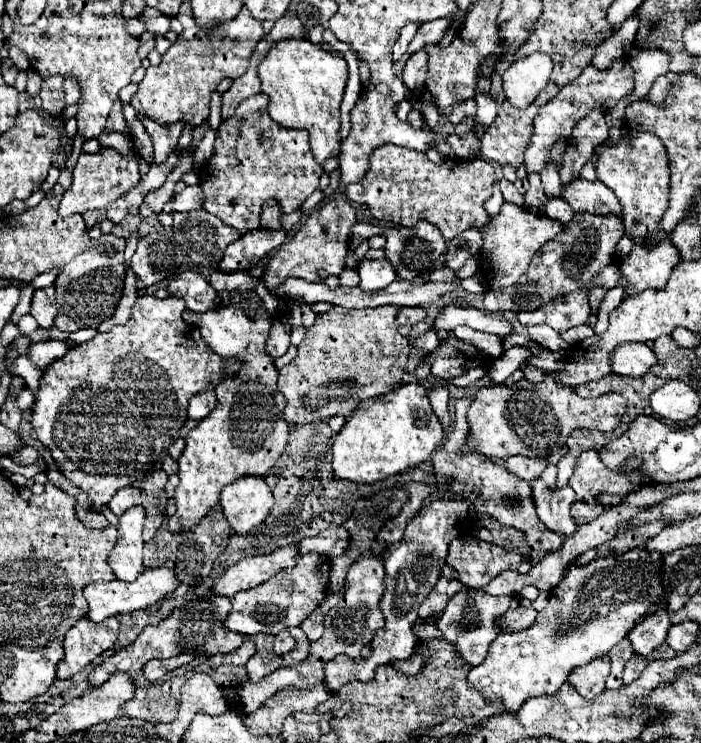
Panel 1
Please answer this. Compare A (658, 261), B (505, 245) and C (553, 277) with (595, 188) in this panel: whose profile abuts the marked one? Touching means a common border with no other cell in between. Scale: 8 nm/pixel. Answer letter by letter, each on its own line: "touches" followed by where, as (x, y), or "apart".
A: touches (613, 193)
B: apart
C: touches (598, 213)

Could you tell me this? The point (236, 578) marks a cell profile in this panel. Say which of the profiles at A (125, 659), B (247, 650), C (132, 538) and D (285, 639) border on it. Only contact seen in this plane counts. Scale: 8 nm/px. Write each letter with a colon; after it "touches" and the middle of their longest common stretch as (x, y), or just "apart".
A: touches (220, 595)
B: apart
C: apart
D: apart

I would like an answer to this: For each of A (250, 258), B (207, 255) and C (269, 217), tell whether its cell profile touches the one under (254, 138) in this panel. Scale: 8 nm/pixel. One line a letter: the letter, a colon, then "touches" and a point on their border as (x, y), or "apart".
A: touches (250, 230)
B: touches (222, 220)
C: touches (264, 206)

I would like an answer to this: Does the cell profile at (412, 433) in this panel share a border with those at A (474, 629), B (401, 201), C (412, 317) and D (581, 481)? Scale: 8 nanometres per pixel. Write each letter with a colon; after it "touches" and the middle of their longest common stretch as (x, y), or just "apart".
A: apart
B: apart
C: apart
D: apart

